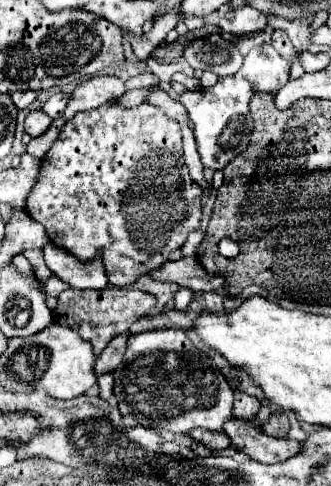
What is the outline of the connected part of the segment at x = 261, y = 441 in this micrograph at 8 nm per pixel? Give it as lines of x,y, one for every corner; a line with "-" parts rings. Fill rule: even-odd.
233,419
233,423
227,423
227,427
223,429
237,451
243,451
245,455
261,463
279,463
301,451
301,445
297,441
269,437
249,421

